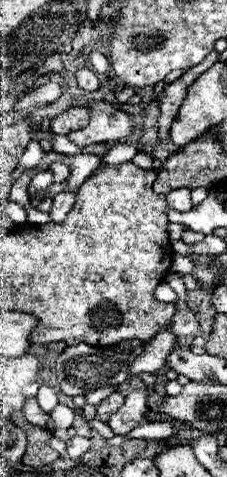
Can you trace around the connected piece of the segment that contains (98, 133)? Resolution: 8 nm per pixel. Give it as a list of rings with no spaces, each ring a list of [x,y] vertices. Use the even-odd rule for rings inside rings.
[[[92,102],[88,110],[90,110],[88,124],[68,134],[68,138],[78,148],[84,148],[96,142],[108,142],[108,144],[124,142],[134,130],[132,116],[128,112],[118,110],[114,104]]]

